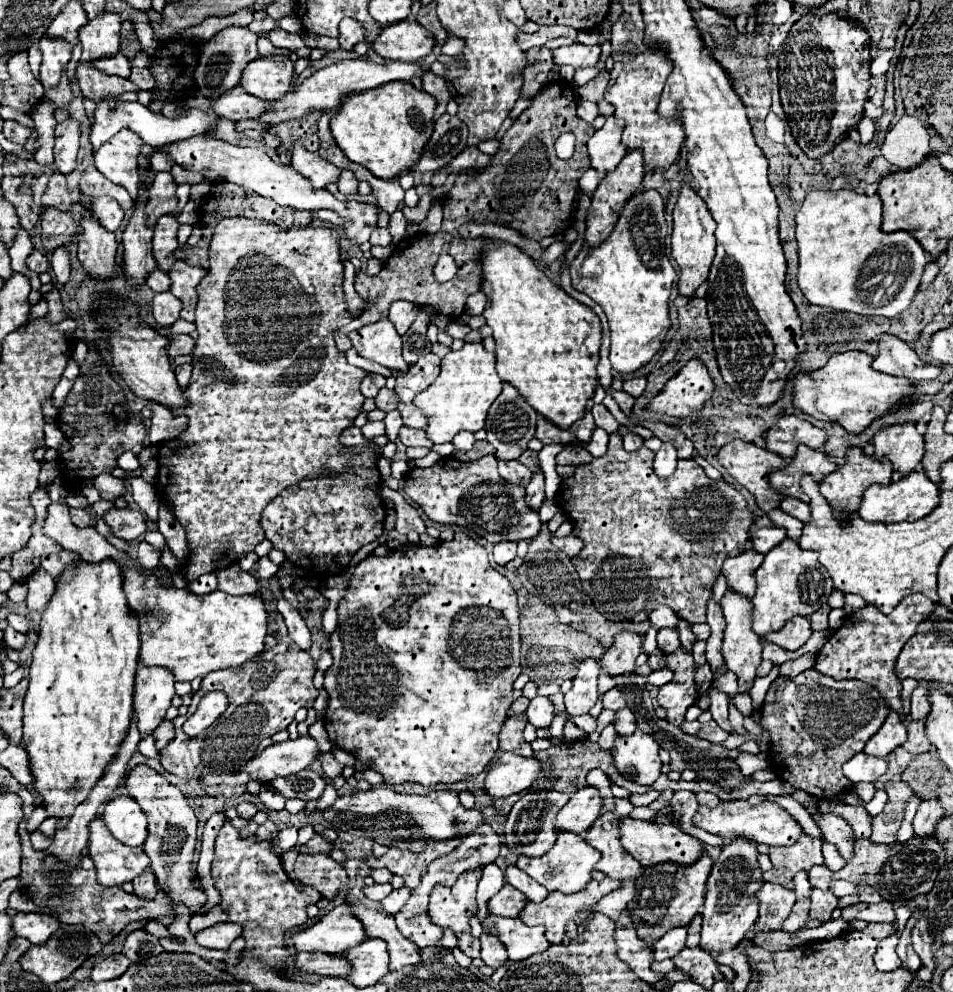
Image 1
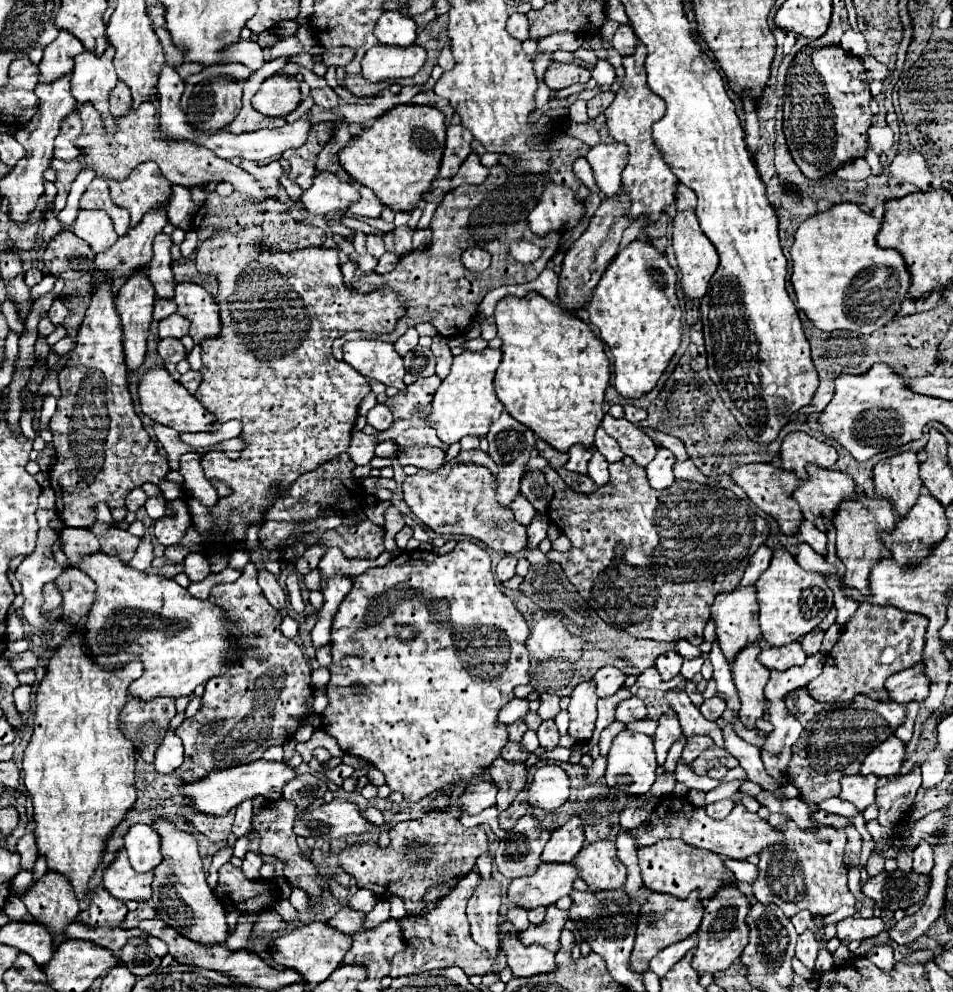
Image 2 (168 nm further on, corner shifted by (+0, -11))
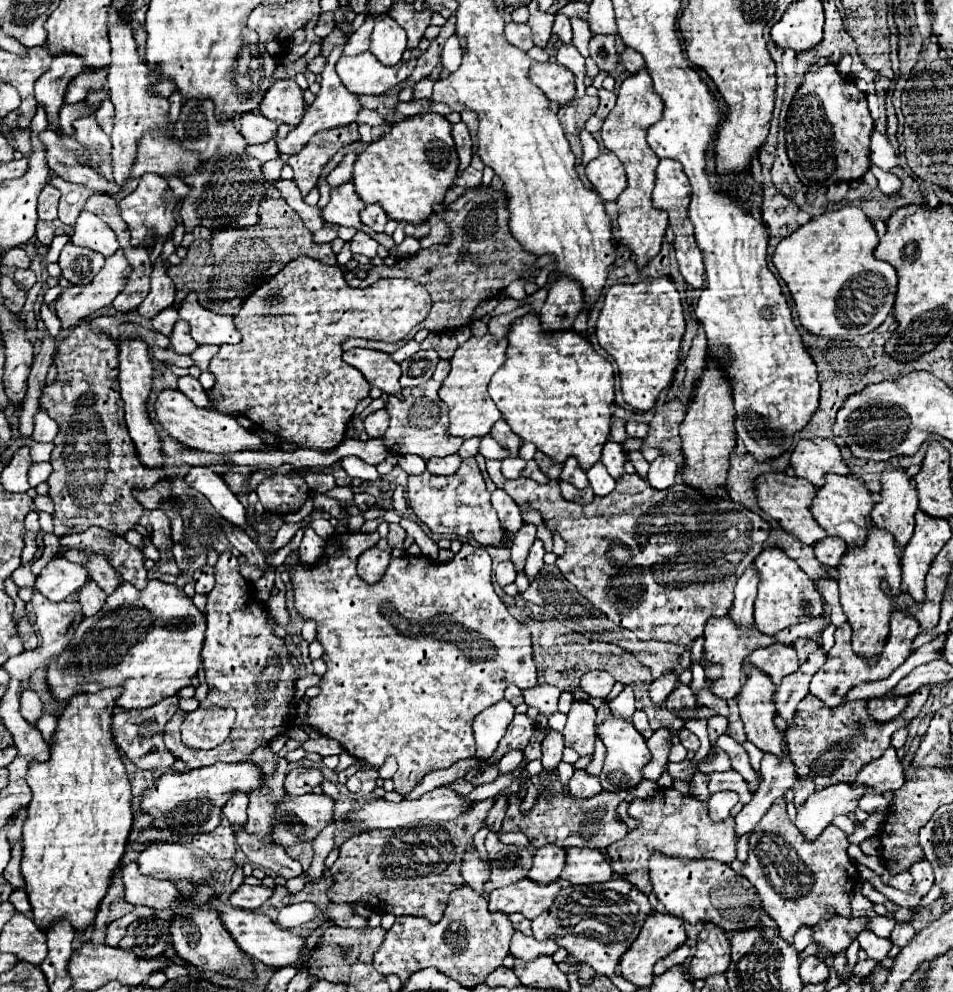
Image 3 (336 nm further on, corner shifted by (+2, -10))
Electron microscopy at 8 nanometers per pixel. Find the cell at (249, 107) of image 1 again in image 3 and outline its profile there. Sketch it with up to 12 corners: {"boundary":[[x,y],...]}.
{"boundary":[[246,113],[238,129],[250,145],[276,137],[278,125],[262,113]]}

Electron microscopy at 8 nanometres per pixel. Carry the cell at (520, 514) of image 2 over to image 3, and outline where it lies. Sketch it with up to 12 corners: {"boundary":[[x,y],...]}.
{"boundary":[[524,523],[510,545],[516,573],[524,569],[536,527]]}

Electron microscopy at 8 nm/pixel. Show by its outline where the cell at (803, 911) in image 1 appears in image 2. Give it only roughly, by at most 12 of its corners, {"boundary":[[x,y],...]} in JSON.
{"boundary":[[812,930],[798,936],[796,958],[804,966],[814,966],[818,942]]}

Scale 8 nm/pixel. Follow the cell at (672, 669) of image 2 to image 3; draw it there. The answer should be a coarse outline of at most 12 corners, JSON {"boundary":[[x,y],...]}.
{"boundary":[[666,673],[650,685],[650,699],[662,705],[676,687],[676,675]]}

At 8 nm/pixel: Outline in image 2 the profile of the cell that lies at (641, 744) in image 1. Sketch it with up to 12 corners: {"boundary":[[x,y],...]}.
{"boundary":[[624,730],[612,742],[604,778],[644,796],[656,780],[652,738]]}

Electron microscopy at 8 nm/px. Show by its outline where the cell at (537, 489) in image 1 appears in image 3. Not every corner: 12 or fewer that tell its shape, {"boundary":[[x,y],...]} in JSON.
{"boundary":[[534,541],[526,569],[528,581],[534,581],[544,567],[542,541]]}

